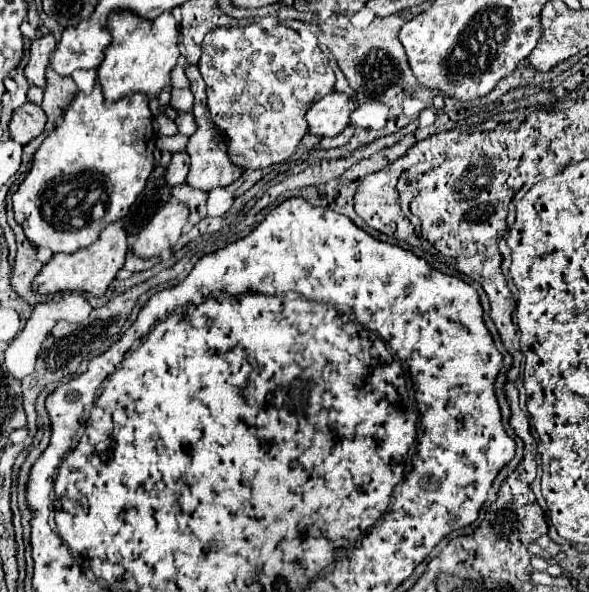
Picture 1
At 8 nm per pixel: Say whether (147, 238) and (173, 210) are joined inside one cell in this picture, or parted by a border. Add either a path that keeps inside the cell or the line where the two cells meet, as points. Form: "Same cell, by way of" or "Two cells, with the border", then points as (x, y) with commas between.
Same cell, by way of (160, 221)

